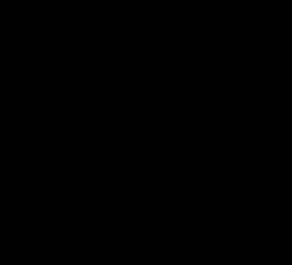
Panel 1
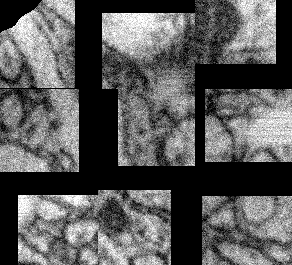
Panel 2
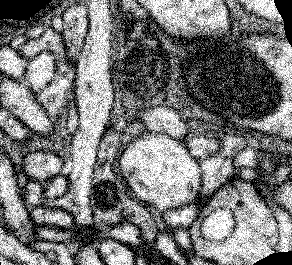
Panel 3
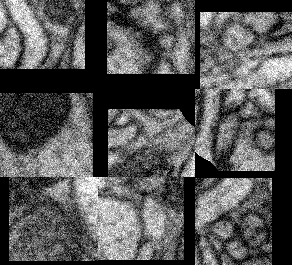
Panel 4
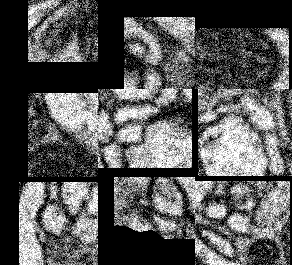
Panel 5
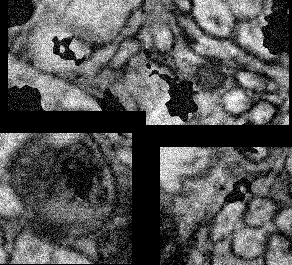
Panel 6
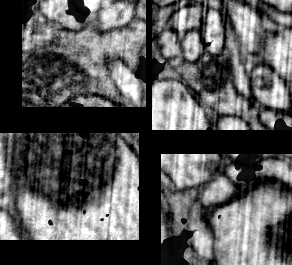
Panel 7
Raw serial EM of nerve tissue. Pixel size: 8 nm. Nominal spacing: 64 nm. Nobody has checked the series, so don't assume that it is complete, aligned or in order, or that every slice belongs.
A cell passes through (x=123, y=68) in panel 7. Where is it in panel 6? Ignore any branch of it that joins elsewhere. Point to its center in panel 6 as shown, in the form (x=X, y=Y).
(x=171, y=184)

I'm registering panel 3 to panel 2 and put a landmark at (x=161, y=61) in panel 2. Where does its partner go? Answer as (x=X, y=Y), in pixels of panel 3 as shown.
(x=193, y=62)

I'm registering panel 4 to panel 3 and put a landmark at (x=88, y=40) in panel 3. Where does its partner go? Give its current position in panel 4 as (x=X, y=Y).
(x=121, y=151)

